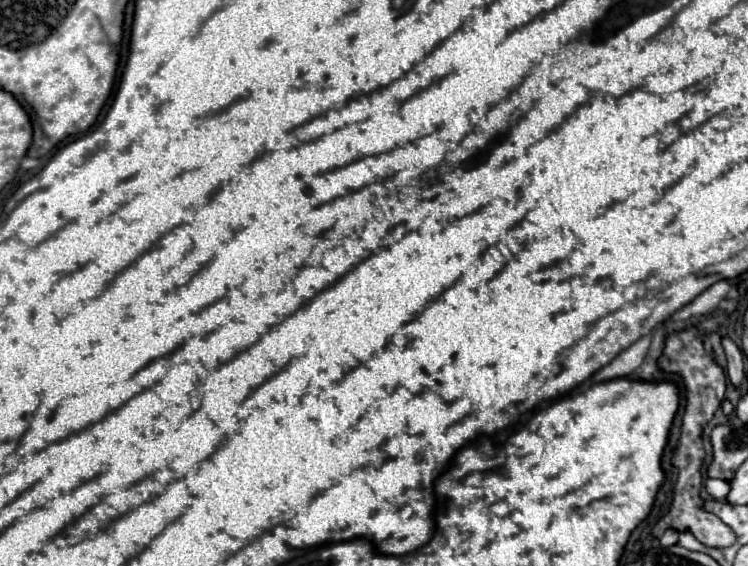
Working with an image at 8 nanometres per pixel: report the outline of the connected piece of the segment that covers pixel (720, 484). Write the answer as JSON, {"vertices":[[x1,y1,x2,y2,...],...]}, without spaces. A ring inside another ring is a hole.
{"vertices":[[707,480,705,482,705,490,711,498,715,500,725,500,727,492,729,492,729,484,725,480]]}

